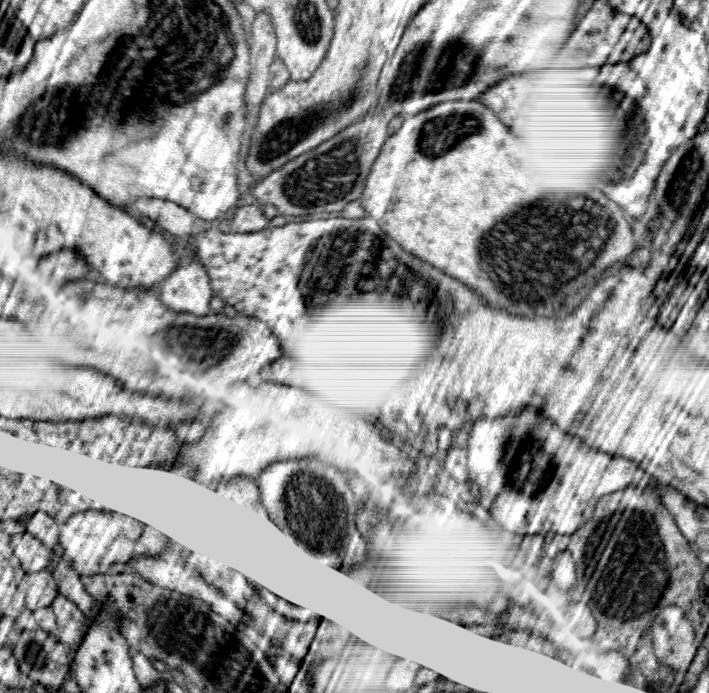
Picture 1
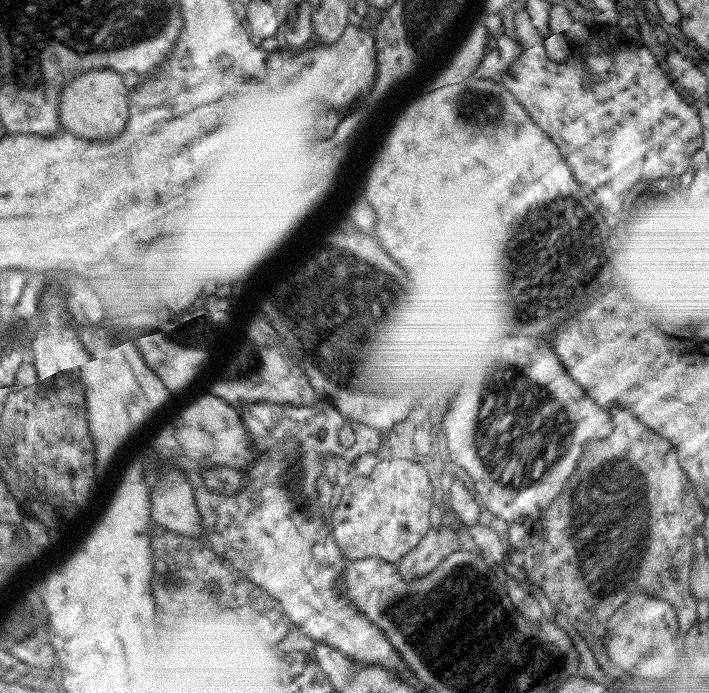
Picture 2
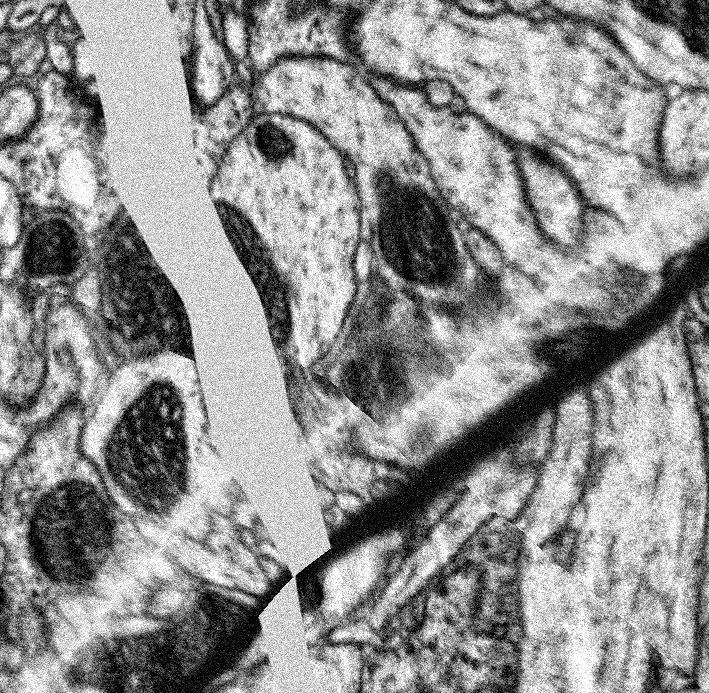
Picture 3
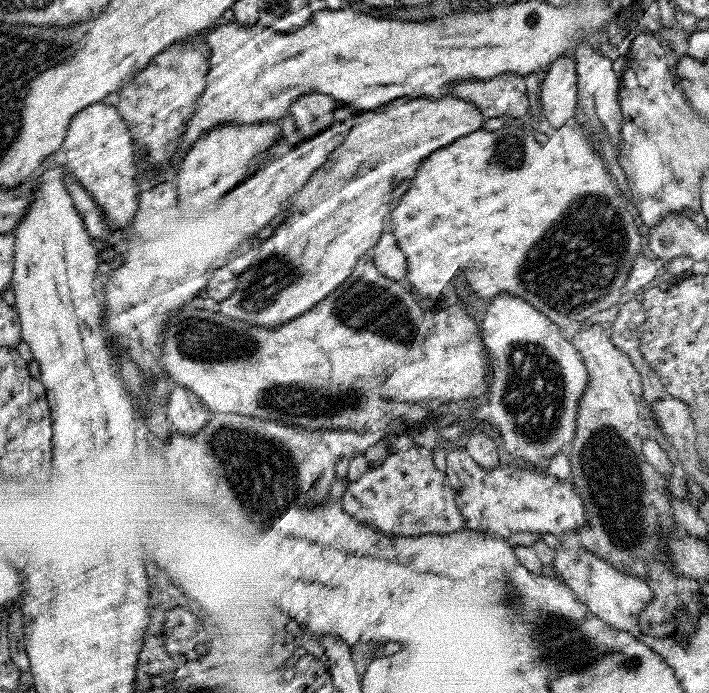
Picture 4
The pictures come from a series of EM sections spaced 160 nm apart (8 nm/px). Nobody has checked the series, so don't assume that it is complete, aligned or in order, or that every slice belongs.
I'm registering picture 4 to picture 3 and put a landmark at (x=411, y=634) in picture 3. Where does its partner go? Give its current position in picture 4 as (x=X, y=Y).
(x=294, y=669)

